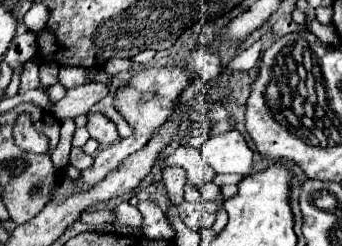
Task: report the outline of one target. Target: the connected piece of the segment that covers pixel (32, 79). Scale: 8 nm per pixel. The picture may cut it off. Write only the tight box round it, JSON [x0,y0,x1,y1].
[20,62,38,92]

